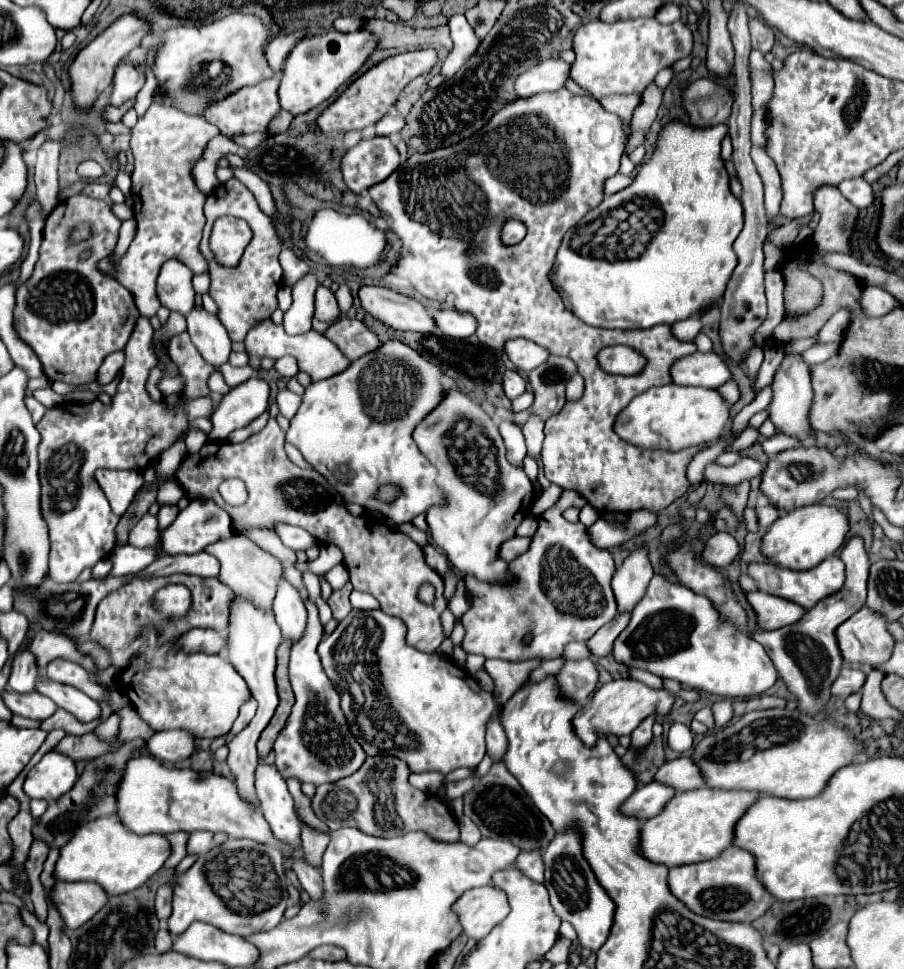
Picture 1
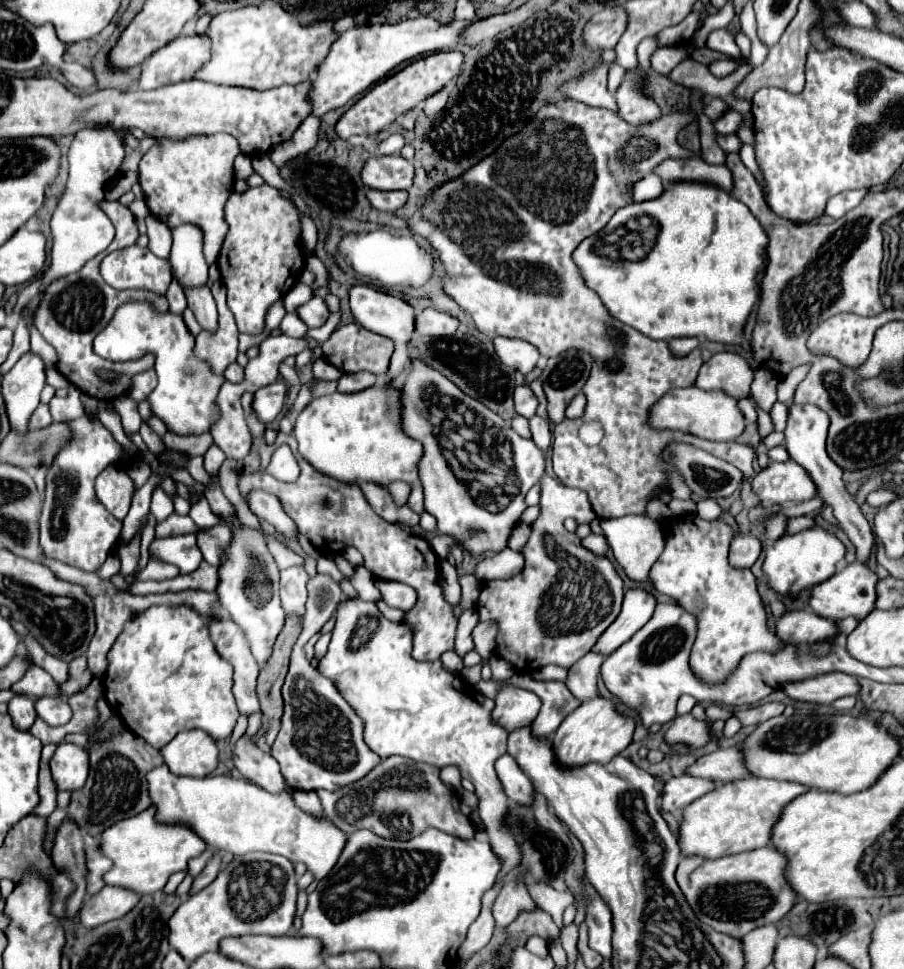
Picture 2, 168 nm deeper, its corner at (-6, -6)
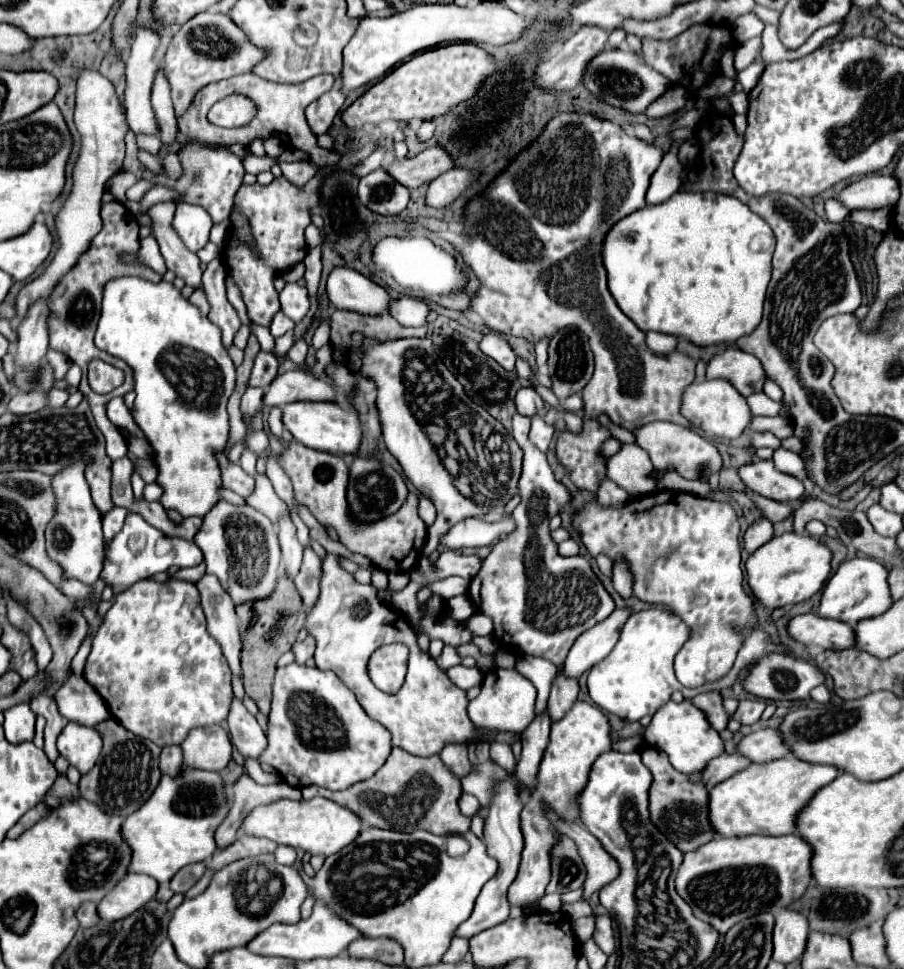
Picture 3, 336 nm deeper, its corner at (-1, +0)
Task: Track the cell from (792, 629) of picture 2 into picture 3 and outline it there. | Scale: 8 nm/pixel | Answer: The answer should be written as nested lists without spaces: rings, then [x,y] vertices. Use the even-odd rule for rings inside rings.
[[[802,614],[790,620],[788,632],[794,640],[806,646],[820,646],[824,650],[846,650],[856,644],[854,628],[840,620],[822,618],[818,614]]]

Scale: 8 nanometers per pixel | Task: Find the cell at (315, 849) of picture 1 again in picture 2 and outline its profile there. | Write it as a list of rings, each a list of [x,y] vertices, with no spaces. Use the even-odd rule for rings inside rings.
[[[295,790],[293,792],[293,800],[299,808],[303,808],[305,812],[309,812],[311,816],[315,814],[317,818],[323,818],[323,808],[321,808],[321,802],[317,798],[315,792],[303,792],[303,790]]]

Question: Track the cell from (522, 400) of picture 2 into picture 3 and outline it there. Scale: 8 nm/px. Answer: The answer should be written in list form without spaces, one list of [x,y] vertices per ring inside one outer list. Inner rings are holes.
[[[524,386],[516,394],[516,410],[522,416],[534,416],[544,408],[544,400],[532,386]]]

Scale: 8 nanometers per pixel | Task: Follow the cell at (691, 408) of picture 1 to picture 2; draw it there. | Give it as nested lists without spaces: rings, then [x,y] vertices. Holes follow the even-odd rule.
[[[695,386],[673,388],[651,406],[649,426],[655,430],[681,430],[711,442],[725,442],[735,440],[743,432],[743,414],[737,408],[737,400],[727,398],[723,392],[705,392]]]

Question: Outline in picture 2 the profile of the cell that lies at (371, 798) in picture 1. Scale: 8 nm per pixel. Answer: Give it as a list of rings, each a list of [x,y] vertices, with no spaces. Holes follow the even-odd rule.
[[[389,756],[361,780],[335,792],[317,790],[317,794],[321,798],[325,816],[345,834],[367,828],[381,838],[409,840],[427,828],[437,828],[461,840],[475,838],[471,818],[459,810],[459,798],[453,796],[455,792],[443,786],[439,780],[439,768],[419,764],[403,756]]]

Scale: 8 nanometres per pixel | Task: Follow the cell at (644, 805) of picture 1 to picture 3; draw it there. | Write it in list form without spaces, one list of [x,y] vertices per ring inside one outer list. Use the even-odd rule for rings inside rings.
[[[734,752],[734,754],[722,754],[722,756],[718,756],[718,758],[714,758],[714,760],[708,762],[706,770],[702,772],[702,782],[708,788],[712,788],[712,786],[728,780],[736,772],[744,770],[748,764],[750,764],[750,760],[746,756],[742,756],[742,754],[738,754],[738,752]]]

